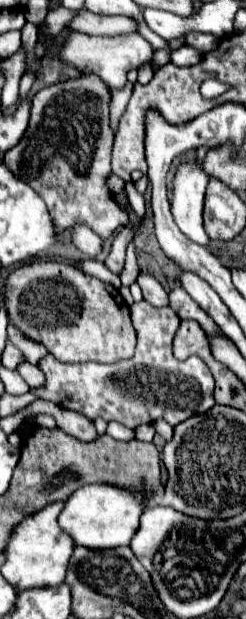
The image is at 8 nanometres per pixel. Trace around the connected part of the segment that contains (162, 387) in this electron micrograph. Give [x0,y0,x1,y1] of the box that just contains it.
[31,300,215,430]

